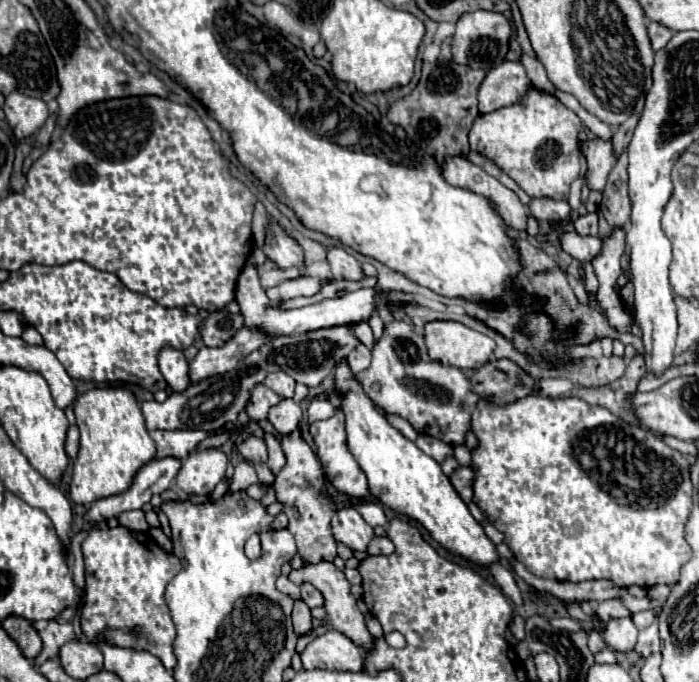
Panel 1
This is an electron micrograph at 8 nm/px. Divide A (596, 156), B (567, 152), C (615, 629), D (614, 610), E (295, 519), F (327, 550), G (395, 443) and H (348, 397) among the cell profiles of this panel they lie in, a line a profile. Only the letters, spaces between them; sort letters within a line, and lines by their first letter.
A
B
C
D
E F
G H

